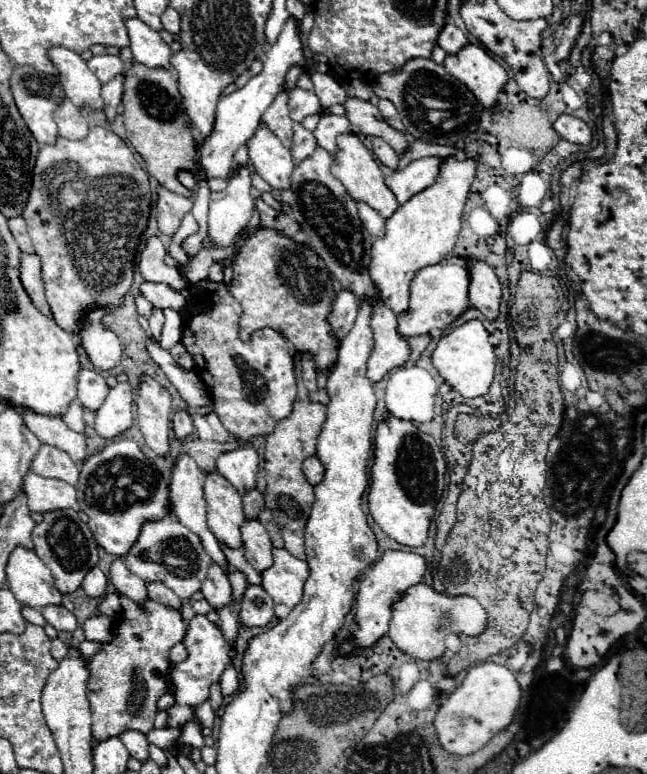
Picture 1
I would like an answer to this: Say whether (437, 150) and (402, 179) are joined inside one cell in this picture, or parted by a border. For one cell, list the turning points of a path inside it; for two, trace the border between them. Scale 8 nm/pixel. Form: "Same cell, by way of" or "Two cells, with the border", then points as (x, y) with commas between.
Two cells, with the border (397, 169), (402, 170), (403, 168), (406, 168), (411, 162), (414, 162), (415, 160), (421, 158), (436, 157), (442, 159)

